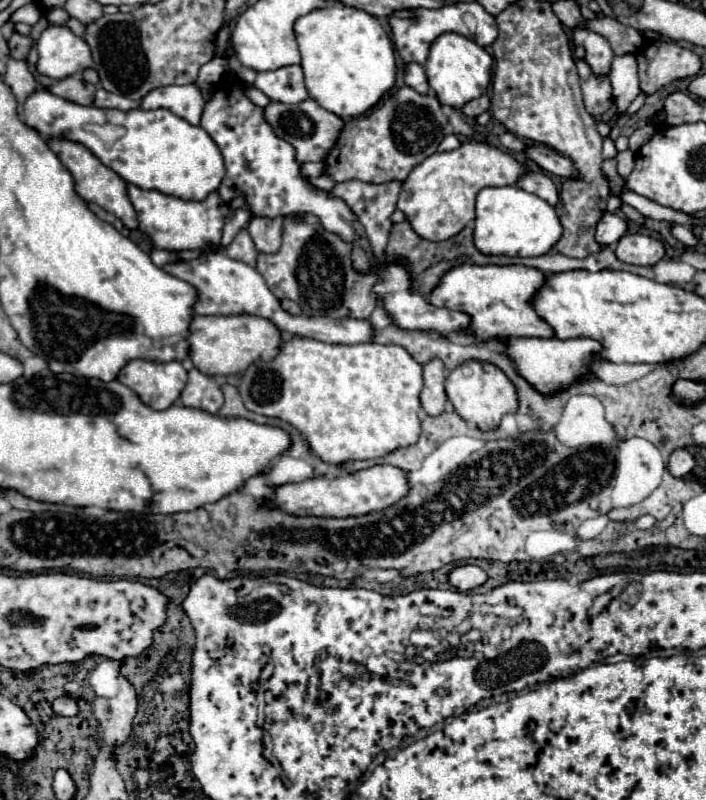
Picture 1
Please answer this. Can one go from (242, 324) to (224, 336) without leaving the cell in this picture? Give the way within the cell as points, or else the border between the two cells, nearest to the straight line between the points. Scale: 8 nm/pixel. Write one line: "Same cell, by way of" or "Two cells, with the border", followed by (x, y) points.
Same cell, by way of (223, 330)

